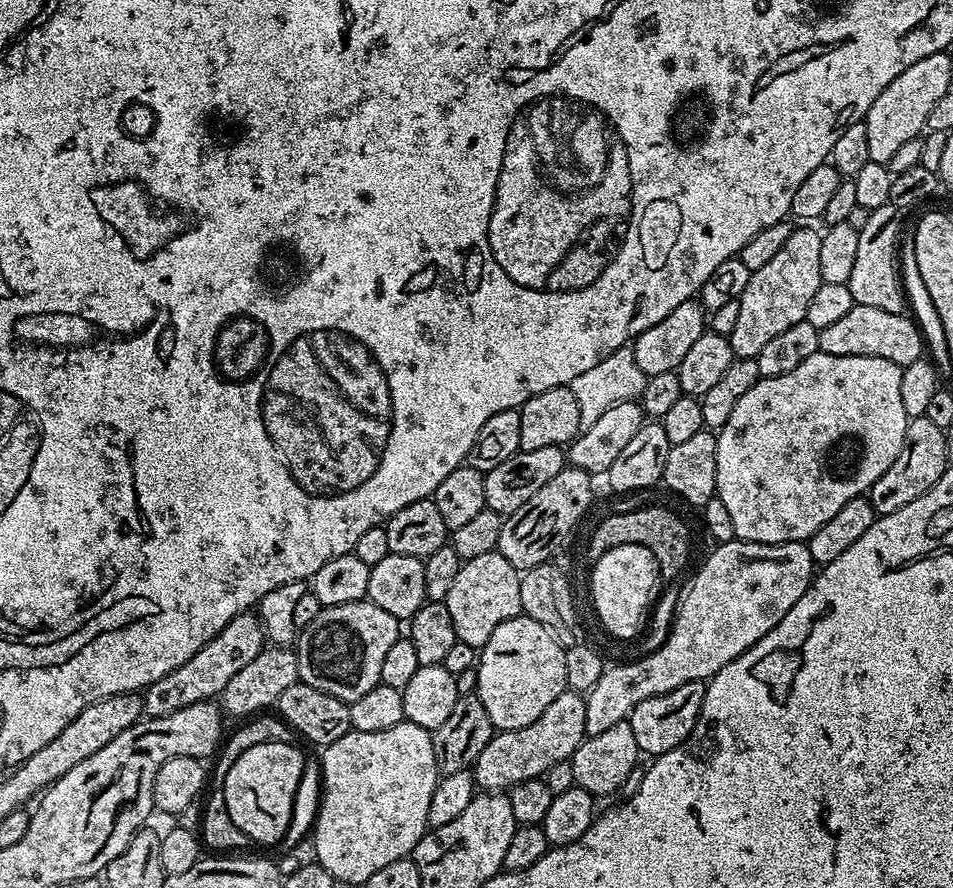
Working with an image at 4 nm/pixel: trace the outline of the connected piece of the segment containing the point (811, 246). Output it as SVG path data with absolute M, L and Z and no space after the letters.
M812 226L793 227L792 233L778 254L766 266L752 273L746 290L742 290L738 306L738 322L731 334L733 357L755 357L766 342L771 342L782 330L802 322L814 290L821 284L818 270L818 253L822 250L821 233Z

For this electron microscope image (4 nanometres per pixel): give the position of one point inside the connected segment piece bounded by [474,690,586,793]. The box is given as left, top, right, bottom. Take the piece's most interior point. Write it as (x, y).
(514, 756)

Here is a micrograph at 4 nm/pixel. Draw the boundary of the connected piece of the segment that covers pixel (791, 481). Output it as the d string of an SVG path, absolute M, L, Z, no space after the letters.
M815 352L802 366L790 370L790 374L778 374L777 376L765 376L756 383L747 394L734 406L726 426L719 429L716 438L718 450L718 478L716 479L715 499L726 506L730 519L734 525L736 539L746 542L762 542L763 544L781 544L782 542L806 542L846 502L865 495L890 466L894 466L894 458L898 458L898 450L902 450L902 442L906 438L906 426L910 417L902 407L902 368L894 362L886 362L886 358L866 358L865 356L835 356L825 352Z

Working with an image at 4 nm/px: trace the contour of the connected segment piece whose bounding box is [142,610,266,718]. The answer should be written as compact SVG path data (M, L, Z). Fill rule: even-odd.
M255 611L239 612L194 658L190 658L178 666L170 674L158 678L149 688L143 689L144 716L154 718L166 718L166 714L174 714L174 710L182 710L182 706L194 706L194 702L212 700L219 697L224 691L226 682L242 670L242 666L247 666L249 662L254 662L258 654L266 647L266 637L264 627L260 625L260 617Z

